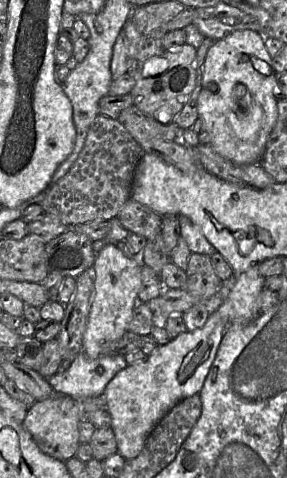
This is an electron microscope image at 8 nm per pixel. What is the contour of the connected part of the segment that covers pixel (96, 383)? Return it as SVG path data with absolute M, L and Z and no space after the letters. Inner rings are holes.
M82 352L78 354L69 368L47 379L58 395L67 395L75 400L102 396L109 381L128 365L124 355L102 355L90 359ZM103 367L102 373L97 371Z

